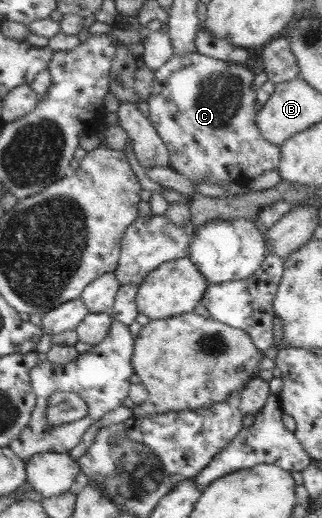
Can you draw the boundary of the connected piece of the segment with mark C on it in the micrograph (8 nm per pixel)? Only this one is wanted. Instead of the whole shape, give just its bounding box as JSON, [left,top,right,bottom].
[147,52,280,186]

